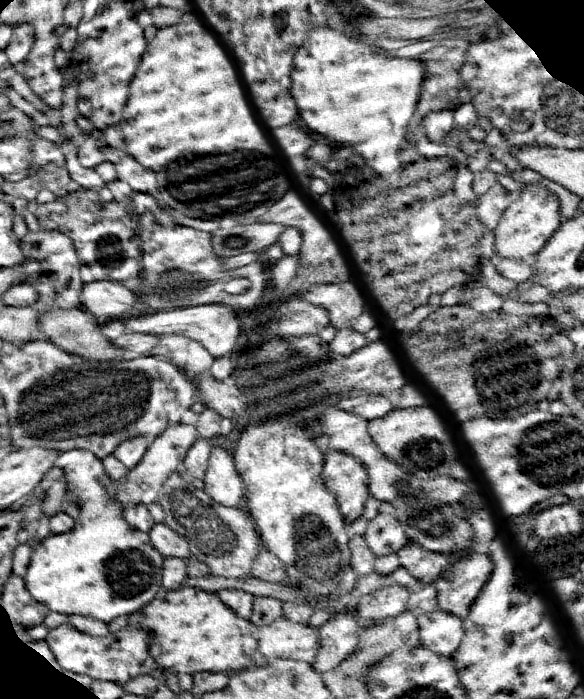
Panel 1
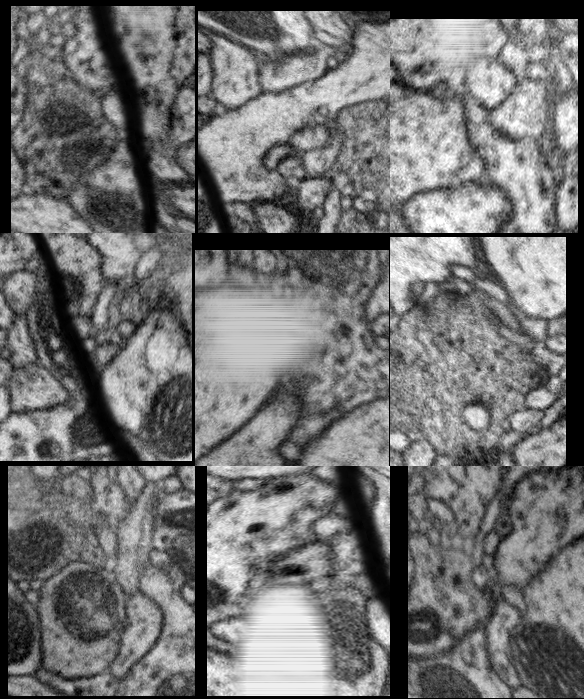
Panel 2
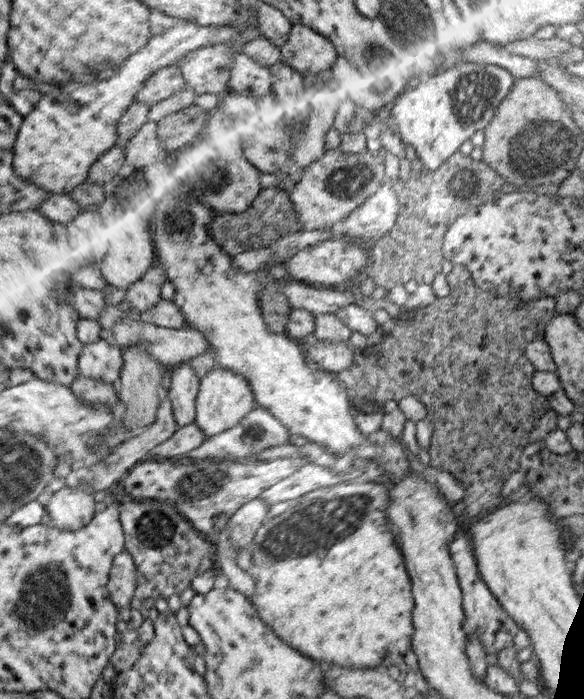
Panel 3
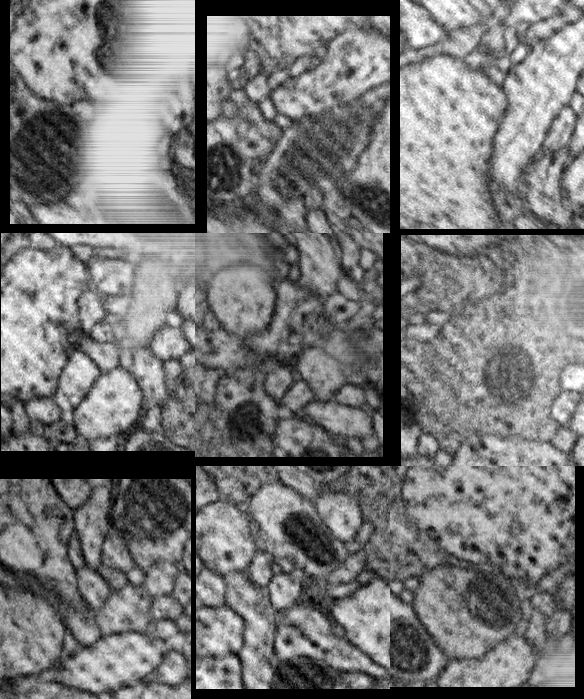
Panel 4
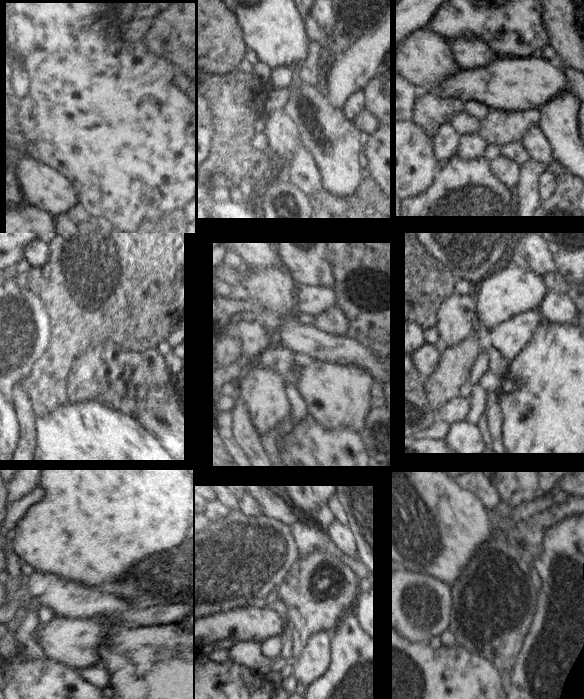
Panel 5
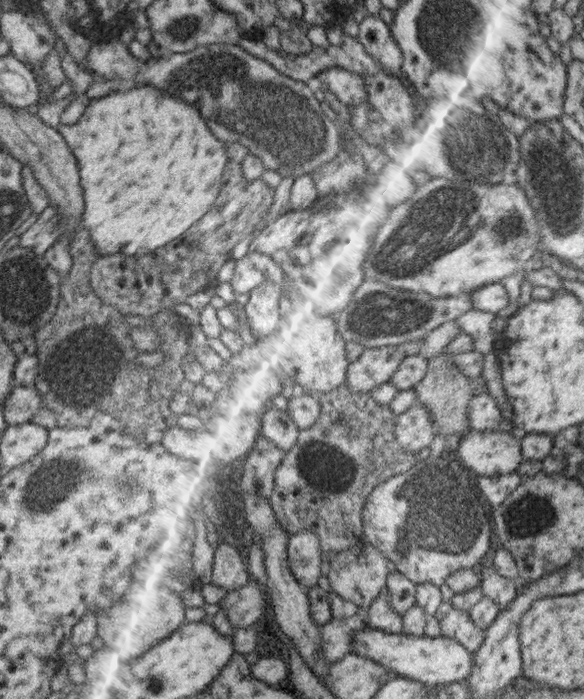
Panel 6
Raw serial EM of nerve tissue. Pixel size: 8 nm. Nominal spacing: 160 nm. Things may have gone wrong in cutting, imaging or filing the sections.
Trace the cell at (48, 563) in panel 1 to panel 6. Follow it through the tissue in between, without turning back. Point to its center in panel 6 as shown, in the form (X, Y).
(561, 377)

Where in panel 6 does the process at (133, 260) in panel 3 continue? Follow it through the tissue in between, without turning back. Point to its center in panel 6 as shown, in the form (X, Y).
(486, 453)

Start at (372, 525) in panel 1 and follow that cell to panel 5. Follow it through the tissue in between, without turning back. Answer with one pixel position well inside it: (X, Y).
(402, 155)

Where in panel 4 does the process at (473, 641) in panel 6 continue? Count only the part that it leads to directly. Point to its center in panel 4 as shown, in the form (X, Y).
(129, 610)

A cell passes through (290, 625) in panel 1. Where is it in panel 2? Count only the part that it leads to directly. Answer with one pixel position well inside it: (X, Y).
(486, 79)

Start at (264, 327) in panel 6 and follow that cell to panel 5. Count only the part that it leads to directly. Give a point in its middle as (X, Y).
(262, 388)

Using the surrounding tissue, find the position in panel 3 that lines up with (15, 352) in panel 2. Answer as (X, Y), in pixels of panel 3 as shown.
(280, 83)

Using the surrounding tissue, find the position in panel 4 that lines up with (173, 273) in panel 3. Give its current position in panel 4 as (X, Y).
(171, 383)

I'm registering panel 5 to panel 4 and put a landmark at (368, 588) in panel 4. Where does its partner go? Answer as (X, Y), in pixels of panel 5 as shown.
(280, 75)

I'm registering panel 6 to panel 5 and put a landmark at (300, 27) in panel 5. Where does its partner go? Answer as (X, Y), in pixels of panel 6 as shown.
(234, 657)

